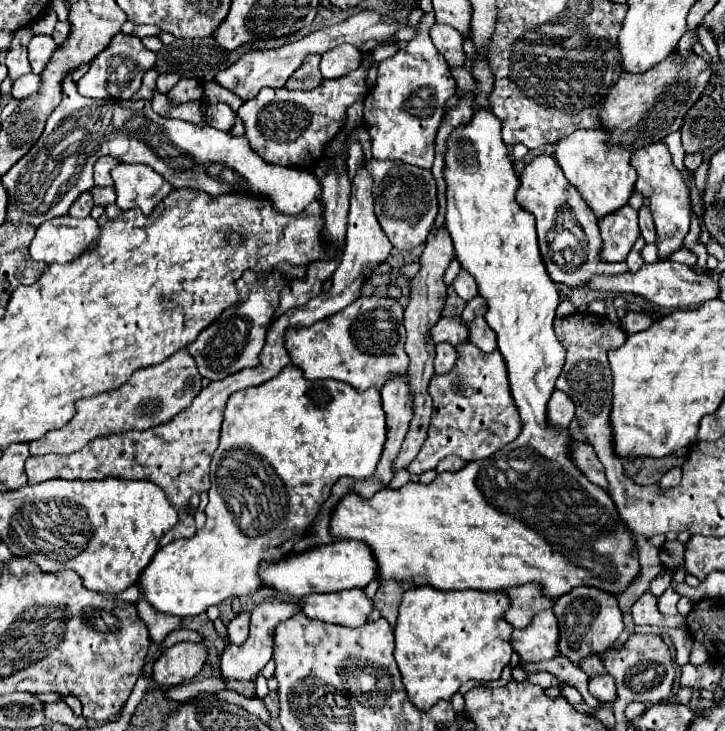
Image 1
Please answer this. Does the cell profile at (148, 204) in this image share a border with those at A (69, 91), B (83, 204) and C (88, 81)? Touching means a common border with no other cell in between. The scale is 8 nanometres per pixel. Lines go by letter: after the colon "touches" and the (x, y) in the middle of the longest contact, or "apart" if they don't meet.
A: touches (151, 168)
B: apart
C: apart

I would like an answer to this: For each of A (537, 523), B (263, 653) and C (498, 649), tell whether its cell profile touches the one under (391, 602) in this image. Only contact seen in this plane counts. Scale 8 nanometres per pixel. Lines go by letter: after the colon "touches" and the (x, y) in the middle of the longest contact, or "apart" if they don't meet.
A: touches (394, 580)
B: apart
C: touches (399, 605)

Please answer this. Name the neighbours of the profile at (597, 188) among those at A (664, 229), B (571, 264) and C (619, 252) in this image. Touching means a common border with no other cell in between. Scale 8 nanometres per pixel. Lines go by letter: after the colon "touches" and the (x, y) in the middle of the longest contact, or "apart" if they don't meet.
A: touches (635, 170)
B: touches (576, 187)
C: touches (613, 211)

